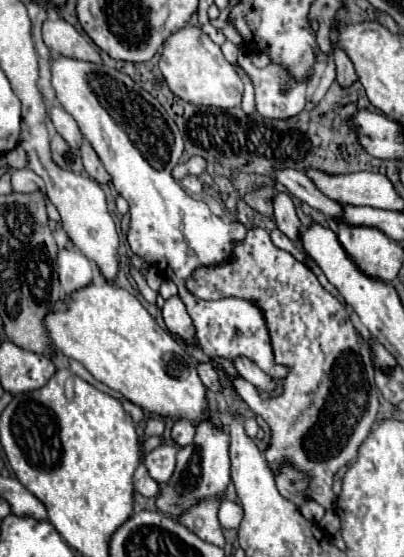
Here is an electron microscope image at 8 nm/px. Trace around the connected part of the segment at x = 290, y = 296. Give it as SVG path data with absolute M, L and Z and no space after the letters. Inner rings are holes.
M249 229L245 241L241 241L241 245L235 245L233 261L213 269L197 269L197 273L193 273L193 277L187 281L187 289L201 299L239 297L255 303L263 311L273 353L277 355L275 359L279 363L289 363L289 375L283 383L283 395L271 399L257 397L257 401L247 401L247 405L255 413L259 413L271 427L271 443L265 451L267 463L273 465L273 461L289 457L289 461L293 461L297 469L309 469L309 473L313 473L313 485L309 485L309 493L313 493L311 499L325 509L331 509L337 499L331 491L333 477L343 465L351 463L357 457L361 443L371 433L379 409L379 391L373 381L371 353L369 347L363 343L365 339L351 323L345 305L321 287L321 283L305 267L305 263L297 261L291 253L275 247L265 229Z

